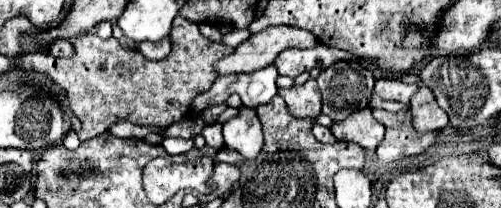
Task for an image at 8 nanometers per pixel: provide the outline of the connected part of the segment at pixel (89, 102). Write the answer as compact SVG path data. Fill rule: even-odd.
M175 17L173 31L171 31L171 45L173 45L173 49L165 59L149 61L139 51L133 51L133 49L121 45L115 37L103 41L95 33L87 33L87 35L81 35L75 39L75 55L73 57L57 59L49 53L41 53L41 51L23 53L17 57L17 69L45 75L45 77L53 79L59 89L65 91L71 111L81 119L79 139L85 141L85 139L91 139L91 137L97 137L97 135L109 131L109 127L115 125L117 121L131 121L135 125L161 125L161 127L169 127L171 123L181 121L183 117L189 115L191 99L197 97L199 93L209 91L213 81L217 79L213 63L223 59L227 53L233 53L233 49L227 47L225 43L215 43L215 41L209 41L207 37L203 37L199 27L191 21L187 21L185 17Z

